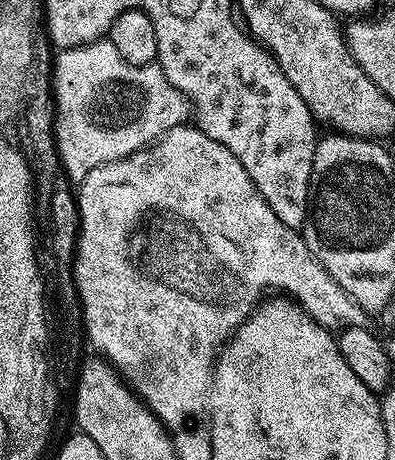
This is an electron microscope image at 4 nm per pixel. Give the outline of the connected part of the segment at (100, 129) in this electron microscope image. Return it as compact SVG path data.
M108 39L91 41L57 53L51 61L51 96L55 106L59 165L64 176L66 173L73 183L80 183L88 173L95 171L95 167L103 167L131 155L136 149L153 144L175 126L186 124L191 117L189 101L175 87L171 87L171 83L167 83L167 75L163 75L160 65L127 63L119 59L119 51L115 51Z

